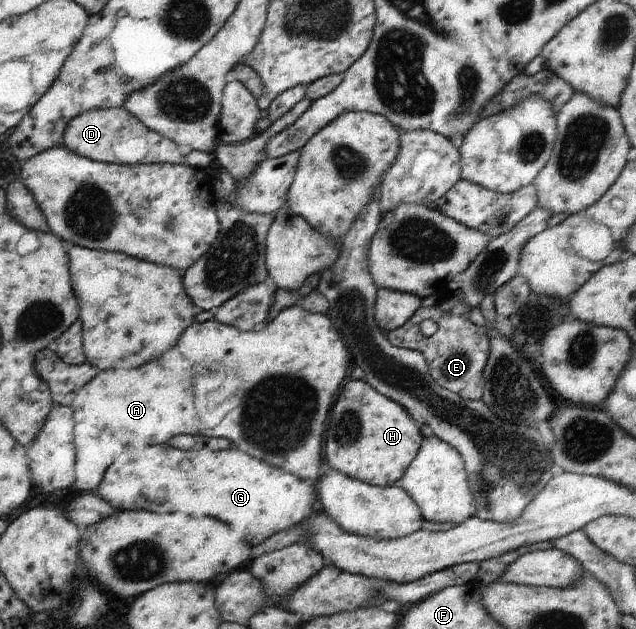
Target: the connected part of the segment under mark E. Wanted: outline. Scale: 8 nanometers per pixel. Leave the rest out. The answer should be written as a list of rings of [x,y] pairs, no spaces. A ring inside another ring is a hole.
[[[444,296],[429,307],[420,307],[413,317],[397,329],[386,334],[391,345],[409,348],[423,353],[431,377],[437,385],[457,393],[464,400],[481,400],[484,392],[483,369],[489,359],[490,343],[485,335],[485,328],[469,319],[469,307],[455,297]],[[421,321],[435,321],[437,331],[430,337],[420,332]]]

